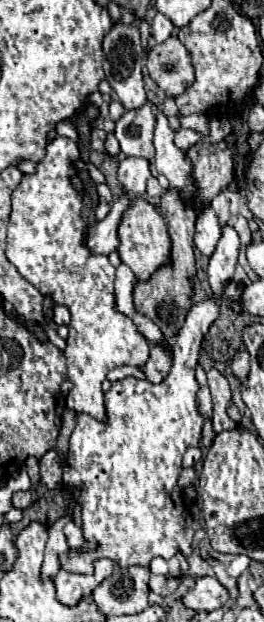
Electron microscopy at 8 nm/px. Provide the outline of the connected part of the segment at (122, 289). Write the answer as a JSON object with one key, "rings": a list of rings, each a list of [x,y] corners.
{"rings":[[[120,265],[116,269],[116,281],[114,281],[114,309],[124,313],[126,317],[130,317],[134,323],[142,323],[142,317],[138,317],[138,313],[134,313],[134,305],[132,305],[132,287],[136,283],[136,277],[132,273],[132,269],[128,265]]]}

